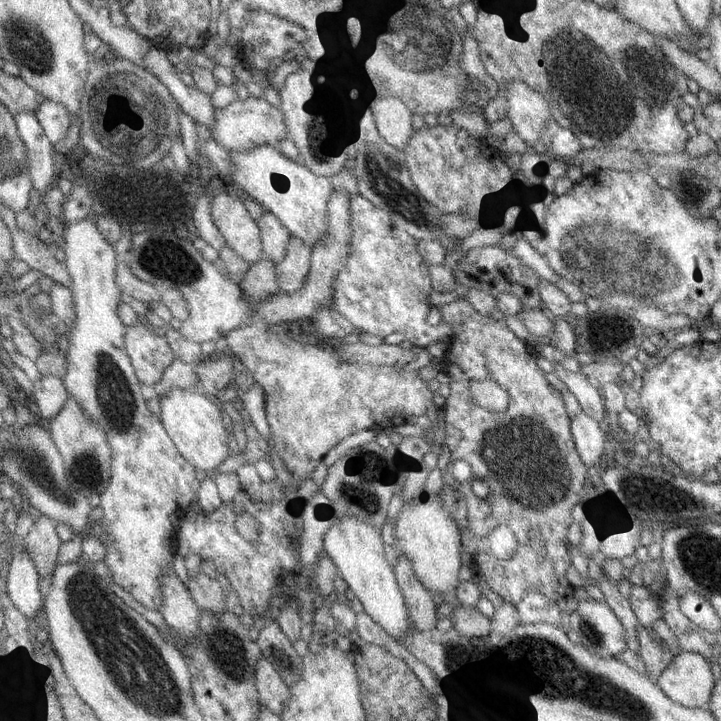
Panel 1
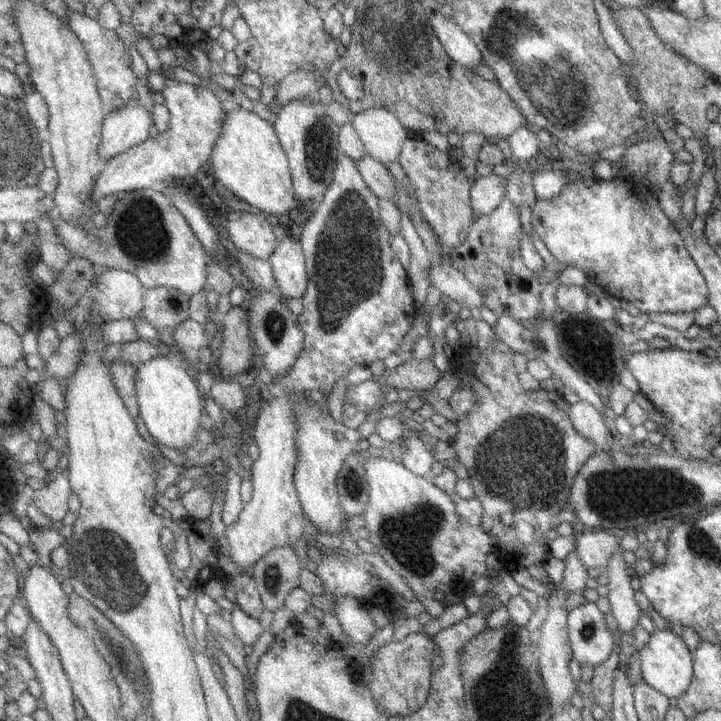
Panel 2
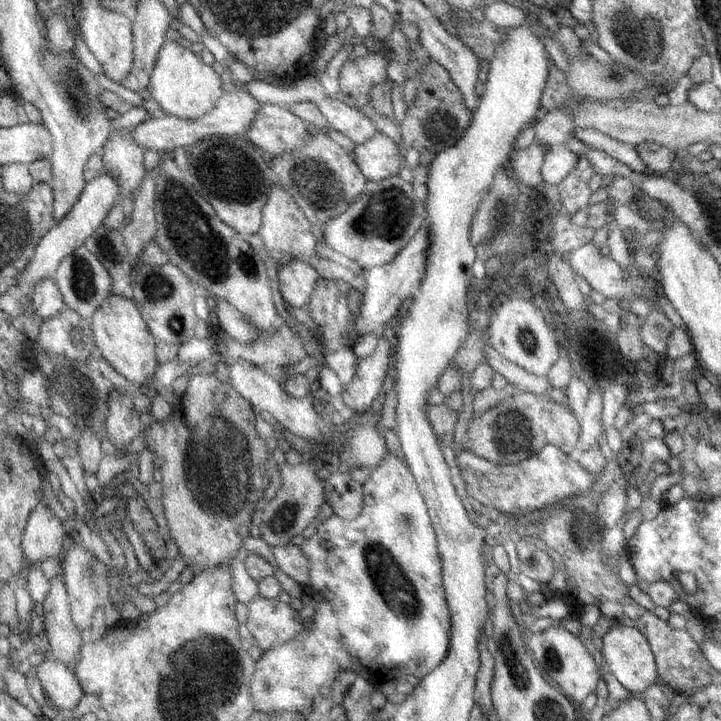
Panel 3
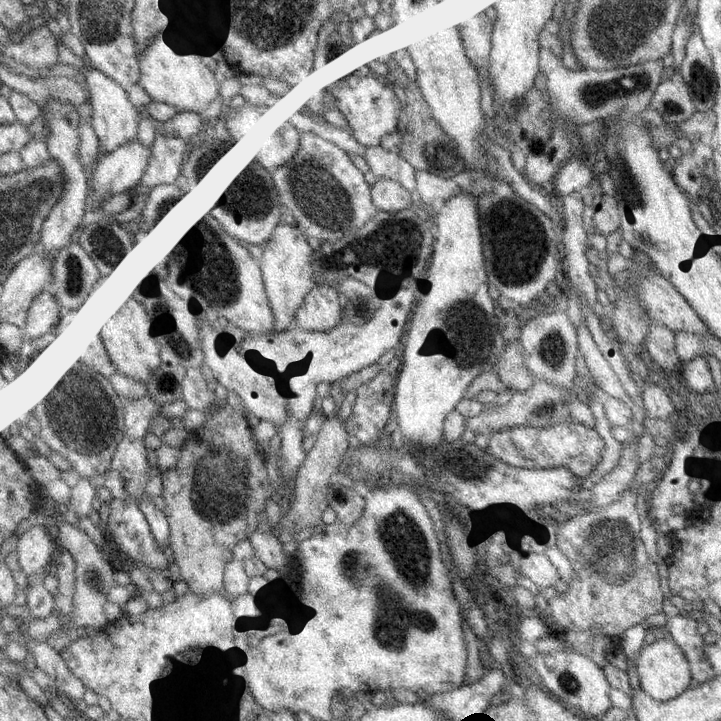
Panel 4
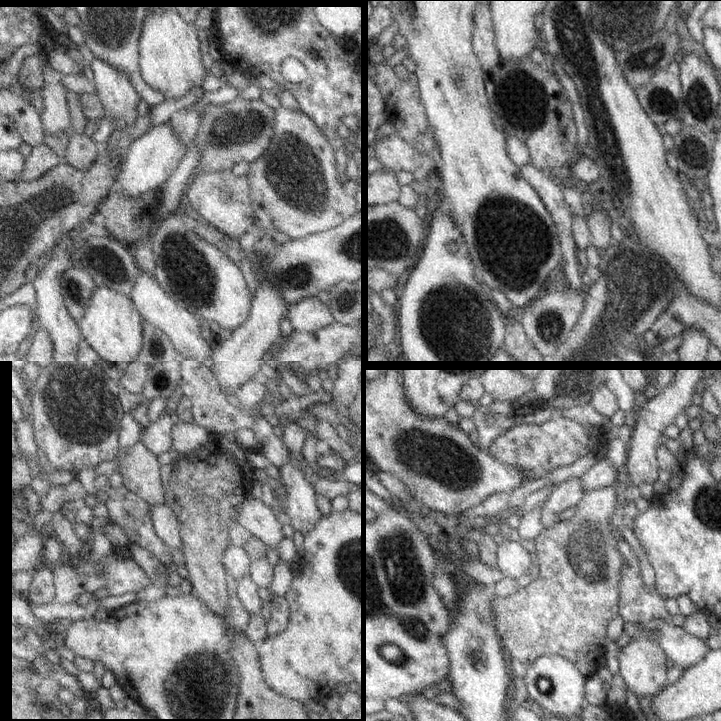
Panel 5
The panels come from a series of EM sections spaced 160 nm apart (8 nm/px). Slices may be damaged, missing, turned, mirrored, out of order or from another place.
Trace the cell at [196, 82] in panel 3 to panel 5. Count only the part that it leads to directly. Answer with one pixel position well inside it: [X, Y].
[170, 52]

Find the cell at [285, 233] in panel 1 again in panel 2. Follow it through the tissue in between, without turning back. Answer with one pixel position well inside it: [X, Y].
[289, 265]

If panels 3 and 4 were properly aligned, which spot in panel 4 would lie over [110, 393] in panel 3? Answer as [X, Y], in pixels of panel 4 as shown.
[120, 411]

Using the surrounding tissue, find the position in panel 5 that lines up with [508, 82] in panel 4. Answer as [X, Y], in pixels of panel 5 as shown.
[510, 73]

